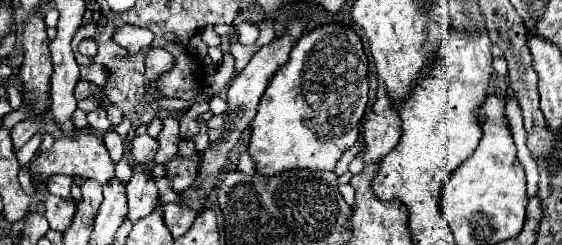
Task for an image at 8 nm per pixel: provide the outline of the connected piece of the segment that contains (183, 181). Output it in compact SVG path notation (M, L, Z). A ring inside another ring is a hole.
M193 155L191 159L185 159L185 161L181 161L179 157L175 157L173 161L165 163L165 167L167 167L165 175L171 177L171 179L175 179L175 181L171 181L171 187L173 187L177 193L181 193L181 191L187 189L187 187L195 181L195 177L197 177L197 155Z

